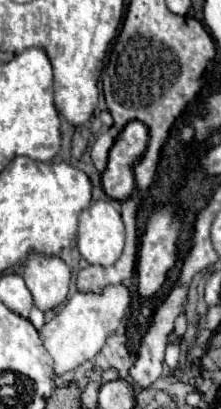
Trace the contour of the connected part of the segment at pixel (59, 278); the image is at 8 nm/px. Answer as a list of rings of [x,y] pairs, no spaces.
[[[31,251],[25,259],[23,279],[41,311],[61,305],[69,293],[71,271],[69,265],[57,255],[41,255]]]

